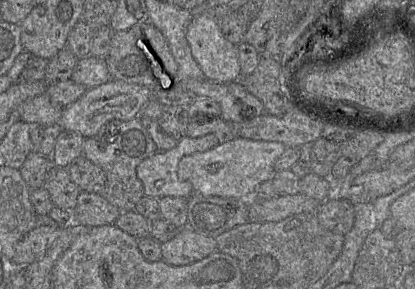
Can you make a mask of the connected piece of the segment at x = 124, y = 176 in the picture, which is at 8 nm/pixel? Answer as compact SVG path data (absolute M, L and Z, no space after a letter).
M140 117L129 121L113 120L96 135L84 140L82 155L100 167L106 175L102 195L121 212L134 210L137 202L144 196L144 188L137 177L136 168L141 161L157 151L157 147Z

